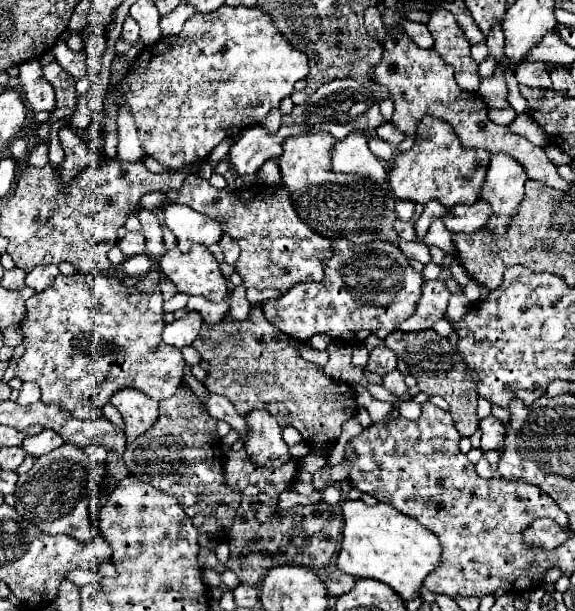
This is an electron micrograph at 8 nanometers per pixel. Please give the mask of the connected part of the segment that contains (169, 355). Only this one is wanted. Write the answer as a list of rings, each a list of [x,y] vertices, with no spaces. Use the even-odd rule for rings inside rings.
[[[58,275],[46,291],[36,293],[32,299],[26,301],[26,313],[20,321],[20,329],[24,333],[26,351],[24,357],[18,361],[16,377],[22,381],[38,383],[44,403],[60,405],[78,419],[100,417],[104,405],[122,387],[138,389],[154,401],[168,399],[176,393],[184,377],[186,363],[180,349],[170,347],[162,341],[162,291],[158,285],[148,291],[140,291],[136,287],[124,287],[124,277],[118,275]],[[98,333],[102,333],[106,339],[100,339]],[[76,385],[78,393],[84,393],[80,387],[86,387],[88,395],[76,395]]]

